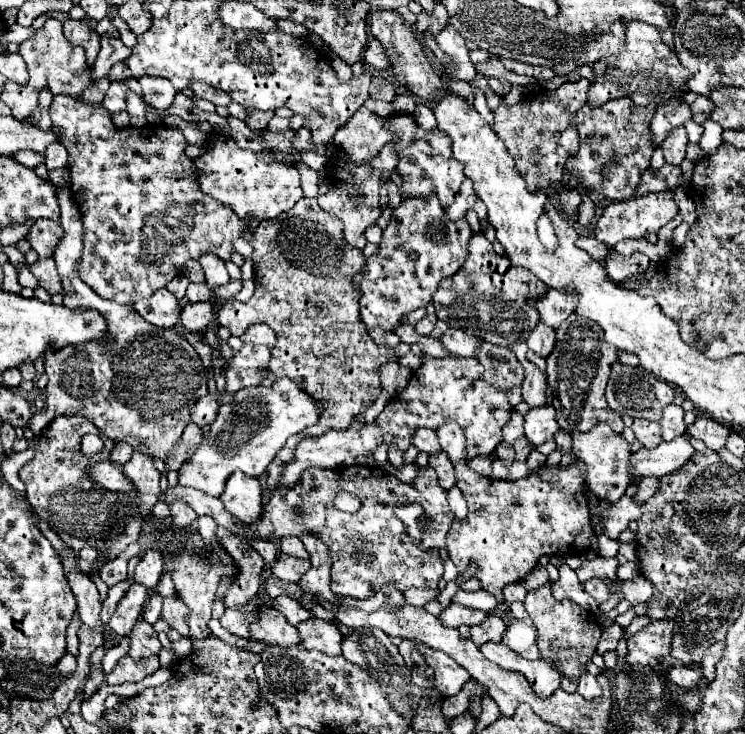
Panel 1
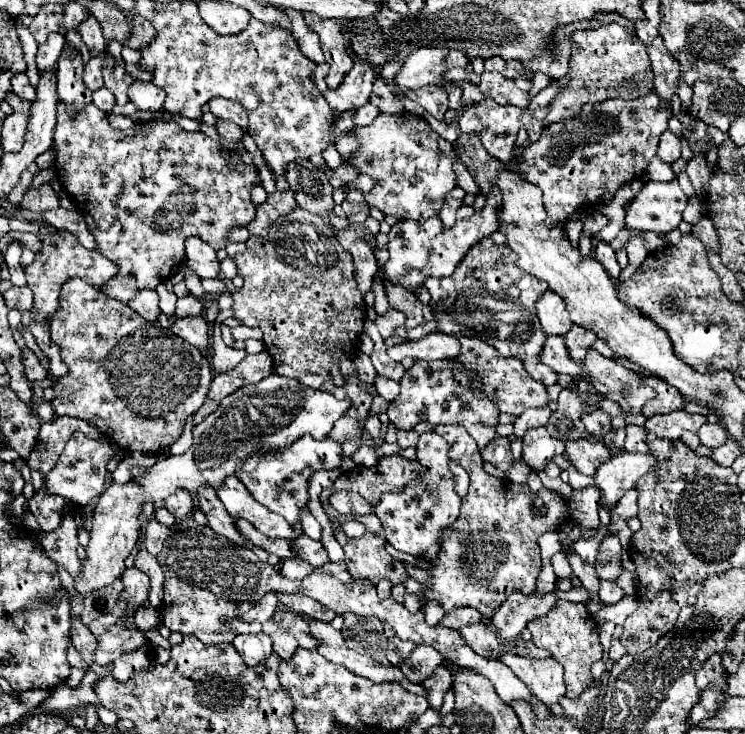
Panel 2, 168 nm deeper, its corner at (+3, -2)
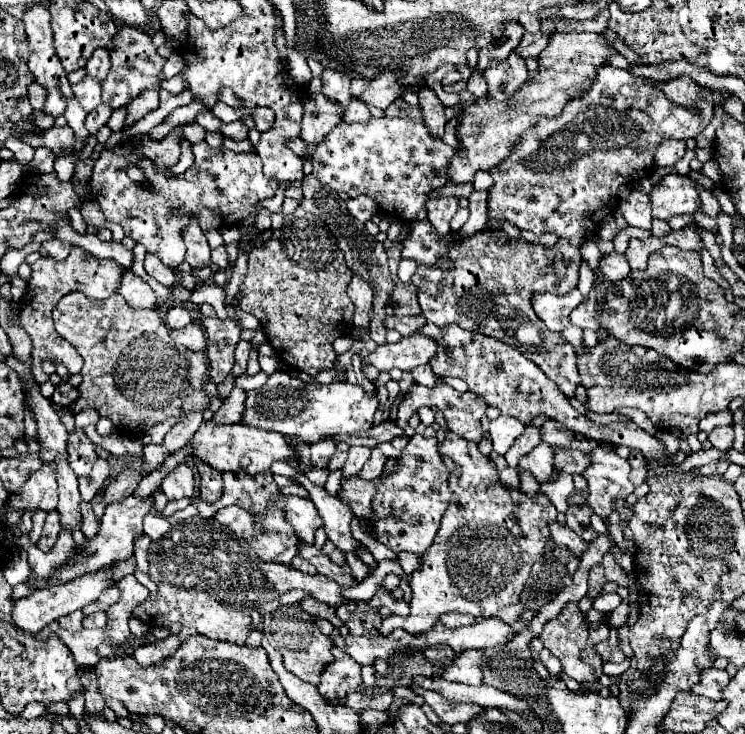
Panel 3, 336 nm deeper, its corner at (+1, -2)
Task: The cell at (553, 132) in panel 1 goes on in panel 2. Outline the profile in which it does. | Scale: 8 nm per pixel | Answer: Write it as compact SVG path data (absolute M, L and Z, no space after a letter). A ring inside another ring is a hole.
M486 98L479 103L472 104L465 108L458 117L458 125L462 133L466 134L479 134L483 148L497 160L509 164L509 152L513 152L515 142L519 130L519 124L525 124L529 140L539 138L539 134L543 132L543 116L541 110L537 112L527 112L523 110L523 115L519 116L521 108L514 105L500 105L494 100ZM537 134L537 136L535 136Z

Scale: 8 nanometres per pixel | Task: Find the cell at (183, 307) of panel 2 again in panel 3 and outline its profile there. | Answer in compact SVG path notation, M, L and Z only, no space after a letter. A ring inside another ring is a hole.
M171 306L167 312L167 326L169 328L183 328L193 322L193 312L185 306Z

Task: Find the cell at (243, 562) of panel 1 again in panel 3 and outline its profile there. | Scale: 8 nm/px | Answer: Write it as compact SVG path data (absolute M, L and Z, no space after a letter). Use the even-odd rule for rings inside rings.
M197 464L197 472L201 476L199 500L207 504L217 502L217 498L221 498L221 488L223 488L221 472L217 472L215 468L209 468L209 464Z

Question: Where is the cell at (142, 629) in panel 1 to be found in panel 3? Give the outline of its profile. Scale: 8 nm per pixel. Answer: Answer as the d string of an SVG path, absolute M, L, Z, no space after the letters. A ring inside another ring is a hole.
M57 622L45 626L39 634L41 640L47 638L47 634L51 632L57 632L59 638L63 640L63 644L71 650L77 666L95 666L101 658L99 658L99 652L97 652L97 646L101 642L105 642L105 630L101 628L93 628L93 630L81 630L79 634L71 634L67 630L63 630Z

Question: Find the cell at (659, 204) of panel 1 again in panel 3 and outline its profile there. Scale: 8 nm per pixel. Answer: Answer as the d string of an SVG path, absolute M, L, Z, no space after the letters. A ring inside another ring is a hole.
M667 174L653 186L649 198L653 218L663 222L669 222L677 214L693 214L701 204L691 178L681 174Z

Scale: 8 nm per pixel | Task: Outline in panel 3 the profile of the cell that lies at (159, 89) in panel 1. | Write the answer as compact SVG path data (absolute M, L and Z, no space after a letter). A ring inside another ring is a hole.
M145 90L131 104L127 104L127 120L125 122L133 124L157 108L159 108L159 94L153 90Z

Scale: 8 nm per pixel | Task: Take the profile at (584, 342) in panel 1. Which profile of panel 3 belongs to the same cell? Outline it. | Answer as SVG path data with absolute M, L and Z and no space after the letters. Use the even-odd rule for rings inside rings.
M547 420L541 426L541 438L551 444L551 446L559 446L559 448L569 448L569 444L575 440L573 430L565 428L561 422L557 420Z

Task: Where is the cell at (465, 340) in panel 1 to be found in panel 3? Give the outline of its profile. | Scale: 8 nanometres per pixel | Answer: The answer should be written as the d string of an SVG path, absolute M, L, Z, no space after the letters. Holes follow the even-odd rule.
M415 334L409 338L401 338L397 344L377 346L375 352L367 356L367 360L381 372L389 372L393 368L413 370L419 364L427 364L437 354L437 342L429 336Z

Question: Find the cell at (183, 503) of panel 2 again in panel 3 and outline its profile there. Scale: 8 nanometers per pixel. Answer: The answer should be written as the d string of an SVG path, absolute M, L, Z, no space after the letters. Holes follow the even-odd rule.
M187 464L177 466L169 476L161 482L161 490L169 498L169 502L181 500L181 498L193 498L195 494L195 480L193 470Z

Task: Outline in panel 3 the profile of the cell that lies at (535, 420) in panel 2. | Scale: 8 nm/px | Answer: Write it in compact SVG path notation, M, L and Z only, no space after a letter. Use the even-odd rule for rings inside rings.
M527 424L525 426L525 432L515 440L515 444L509 448L509 452L505 454L505 460L511 468L517 468L517 462L523 454L531 452L537 444L541 442L541 432L539 432L539 426L531 426Z

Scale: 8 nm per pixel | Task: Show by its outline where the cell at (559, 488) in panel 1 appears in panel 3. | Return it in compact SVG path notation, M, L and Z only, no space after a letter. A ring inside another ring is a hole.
M447 432L443 444L439 446L439 452L449 456L455 464L461 466L461 476L449 478L449 488L453 490L453 496L449 500L449 508L445 516L441 518L441 528L433 540L433 544L423 552L421 556L421 568L413 572L411 576L411 614L407 618L399 620L383 620L383 626L379 632L387 636L395 628L403 628L409 634L427 632L433 628L433 624L439 620L445 612L463 612L473 614L475 618L491 618L495 612L503 606L517 604L519 596L529 580L531 566L537 562L537 556L543 554L543 546L547 540L547 526L557 518L557 510L547 498L547 494L539 492L537 496L527 496L521 490L505 488L499 482L499 474L493 466L489 466L487 456L483 456L475 442L465 440L457 436L455 432Z

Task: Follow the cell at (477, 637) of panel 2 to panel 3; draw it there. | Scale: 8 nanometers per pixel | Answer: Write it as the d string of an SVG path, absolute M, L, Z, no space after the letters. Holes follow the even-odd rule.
M475 648L465 650L455 656L453 664L443 672L443 678L469 686L479 686L483 682L481 664L483 664L483 650Z

